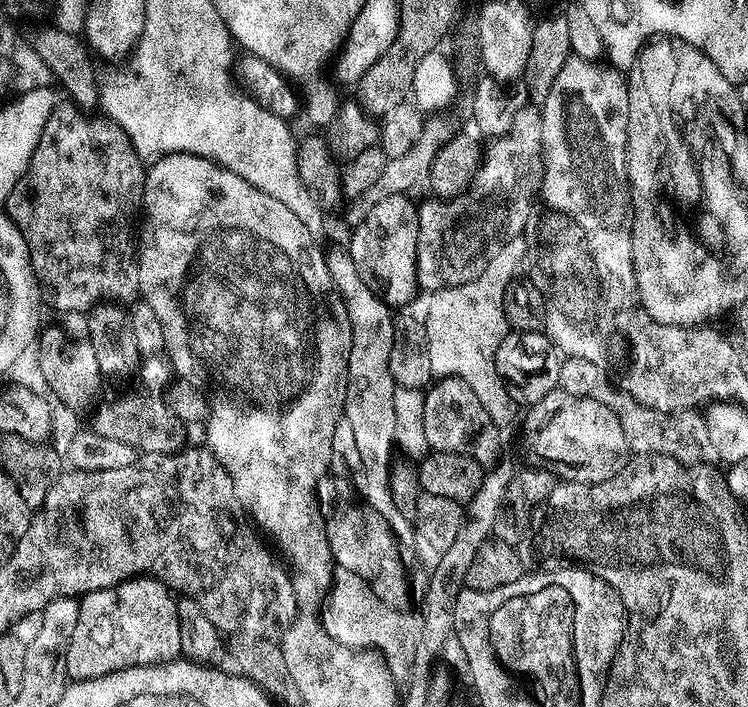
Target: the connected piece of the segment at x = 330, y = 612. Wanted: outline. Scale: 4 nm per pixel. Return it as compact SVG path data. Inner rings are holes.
M337 567L332 573L332 586L328 589L326 607L322 612L324 629L351 648L375 650L384 657L388 669L397 685L407 685L411 678L411 663L414 662L416 641L413 633L408 633L408 624L396 613L397 609L387 604L354 570Z

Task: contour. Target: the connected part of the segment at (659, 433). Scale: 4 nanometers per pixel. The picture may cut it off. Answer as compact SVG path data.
M570 356L560 361L560 383L558 388L570 394L597 399L598 402L610 406L622 424L629 449L636 454L662 454L674 458L683 464L710 464L718 461L718 450L714 450L714 442L710 442L710 430L706 430L706 419L696 410L687 412L663 412L650 406L642 406L610 379L603 368L594 366L594 362L586 362L586 358Z

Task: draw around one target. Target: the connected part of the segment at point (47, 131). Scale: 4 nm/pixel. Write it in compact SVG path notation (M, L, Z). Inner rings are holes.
M71 102L57 103L56 109L46 118L46 126L42 130L42 138L38 138L38 146L28 163L28 169L18 178L14 190L10 190L6 201L8 217L16 223L16 228L23 234L29 243L40 247L40 256L35 261L34 267L37 271L37 283L42 289L42 296L57 308L57 313L63 314L68 311L87 313L97 304L111 302L119 306L128 306L137 299L140 279L138 278L138 236L132 233L132 227L137 227L138 213L144 203L144 178L146 175L145 161L141 160L139 154L134 150L130 138L122 131L113 120L103 114L89 114L81 110Z

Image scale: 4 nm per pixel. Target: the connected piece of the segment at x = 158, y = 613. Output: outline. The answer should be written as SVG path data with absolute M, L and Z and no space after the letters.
M138 576L134 580L127 580L113 588L106 590L94 590L86 593L85 596L79 597L77 621L74 622L74 634L70 638L70 642L66 646L66 676L69 681L89 680L90 678L102 678L111 672L118 670L126 670L127 668L138 668L145 664L169 664L172 660L180 656L180 643L182 637L178 635L178 610L176 609L176 600L170 589L161 582L161 580L153 580L151 576Z

